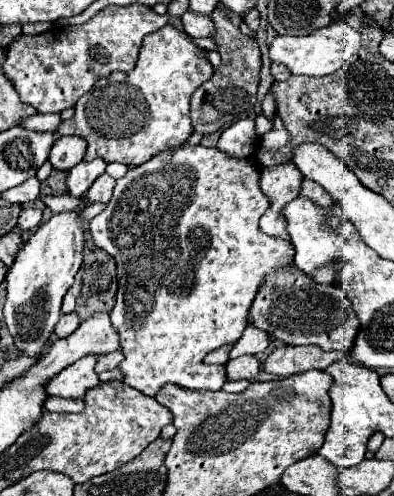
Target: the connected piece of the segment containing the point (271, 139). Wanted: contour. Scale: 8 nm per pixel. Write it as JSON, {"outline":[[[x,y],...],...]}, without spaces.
{"outline":[[[278,121],[278,123],[274,123],[274,129],[262,137],[262,147],[266,147],[266,149],[280,149],[282,145],[288,143],[288,139],[290,139],[288,131],[284,129],[282,121]]]}

